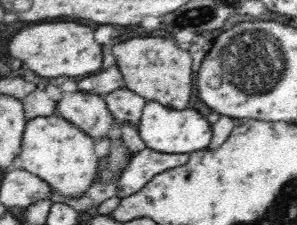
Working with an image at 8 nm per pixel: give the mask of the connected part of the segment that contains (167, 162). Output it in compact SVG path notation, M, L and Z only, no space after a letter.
M146 147L133 155L117 178L115 196L124 198L140 192L154 176L186 164L189 154L168 154Z

